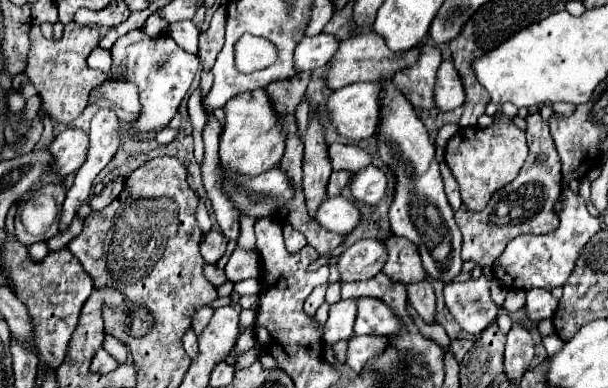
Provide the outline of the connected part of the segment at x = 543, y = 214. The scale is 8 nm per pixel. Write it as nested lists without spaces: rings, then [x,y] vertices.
[[[531,113],[525,117],[525,123],[529,145],[525,169],[521,169],[521,173],[509,185],[495,191],[483,211],[459,209],[455,213],[455,221],[463,233],[463,261],[471,259],[481,267],[491,267],[493,261],[503,253],[507,243],[517,235],[549,233],[559,225],[559,217],[553,213],[553,201],[557,201],[561,193],[561,159],[553,149],[549,121],[539,113]]]

